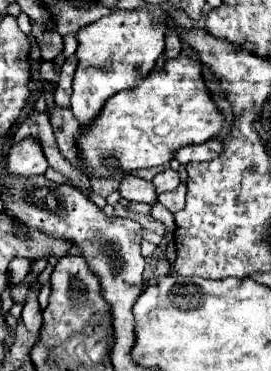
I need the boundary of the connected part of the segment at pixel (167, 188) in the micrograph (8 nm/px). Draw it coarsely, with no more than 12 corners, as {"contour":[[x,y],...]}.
{"contour":[[167,168],[151,182],[157,194],[179,186],[179,174]]}

